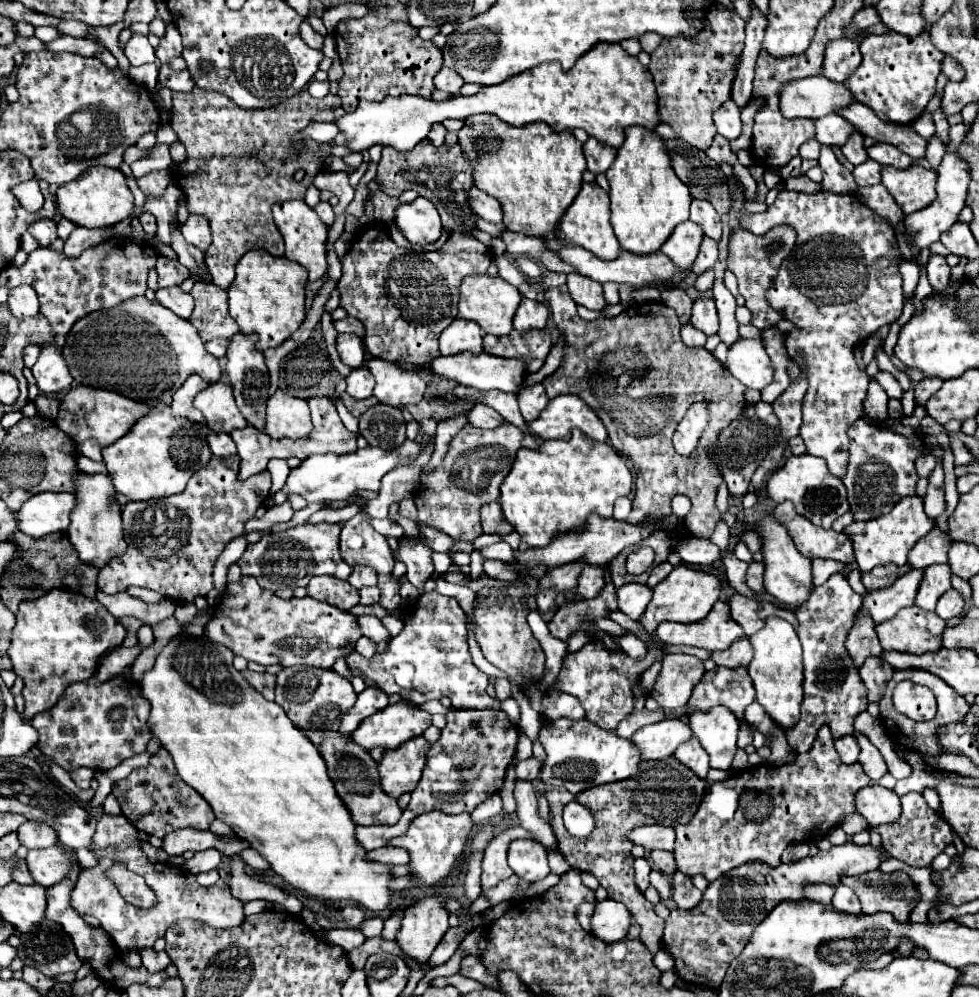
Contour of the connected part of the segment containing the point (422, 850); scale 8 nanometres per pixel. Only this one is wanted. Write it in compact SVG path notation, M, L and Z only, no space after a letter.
M425 812L423 816L417 816L411 822L409 830L403 836L393 838L389 846L399 846L409 850L411 854L409 868L411 868L411 874L417 878L417 884L431 886L437 880L445 878L453 868L453 864L465 854L465 846L471 830L473 830L473 820L467 812L461 812L455 816L443 814L443 812Z

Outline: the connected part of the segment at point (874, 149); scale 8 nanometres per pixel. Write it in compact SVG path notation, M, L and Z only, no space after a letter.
M877 142L871 148L867 148L867 154L869 154L871 160L879 162L881 166L909 168L911 162L913 162L905 152L899 152L899 148L891 146L891 144L883 144L883 142Z

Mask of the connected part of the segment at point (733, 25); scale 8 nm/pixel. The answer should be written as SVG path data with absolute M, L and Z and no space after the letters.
M721 4L712 5L706 17L712 29L709 39L693 42L683 40L681 36L665 38L651 54L649 64L659 96L659 120L669 124L681 140L695 144L695 148L701 150L707 150L715 136L711 122L713 112L731 98L735 58L743 50L745 36L745 22L735 12L727 12Z

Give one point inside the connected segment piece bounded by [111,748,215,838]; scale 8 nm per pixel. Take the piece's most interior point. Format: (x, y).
(154, 799)

